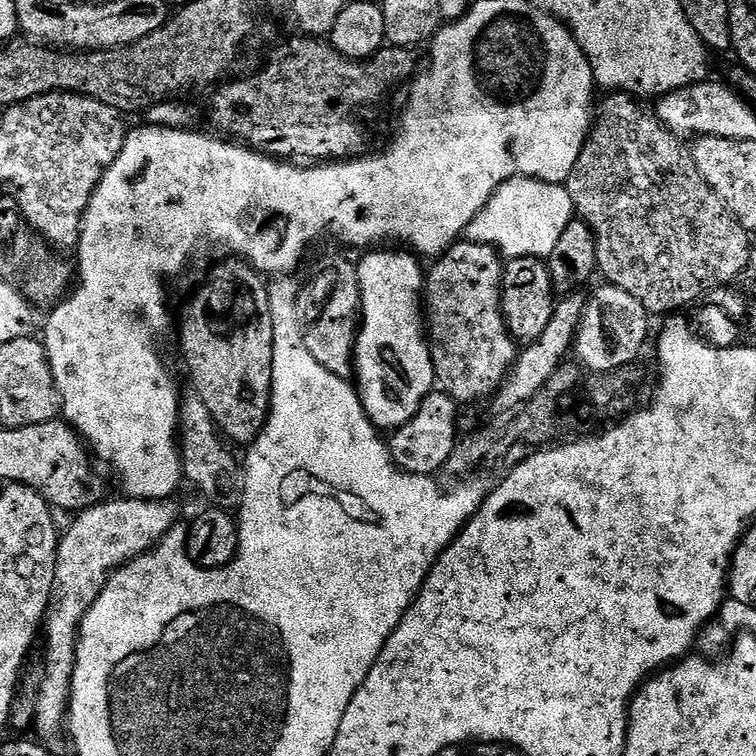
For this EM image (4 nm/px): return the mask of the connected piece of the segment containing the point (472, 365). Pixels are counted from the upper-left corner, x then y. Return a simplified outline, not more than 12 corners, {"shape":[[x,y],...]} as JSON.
{"shape":[[464,238],[426,272],[439,391],[495,397],[518,355],[502,257]]}

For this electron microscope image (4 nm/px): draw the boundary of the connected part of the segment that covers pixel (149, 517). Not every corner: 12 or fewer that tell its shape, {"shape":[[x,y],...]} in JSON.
{"shape":[[105,499],[56,546],[35,735],[63,733],[84,613],[177,527],[168,500]]}

